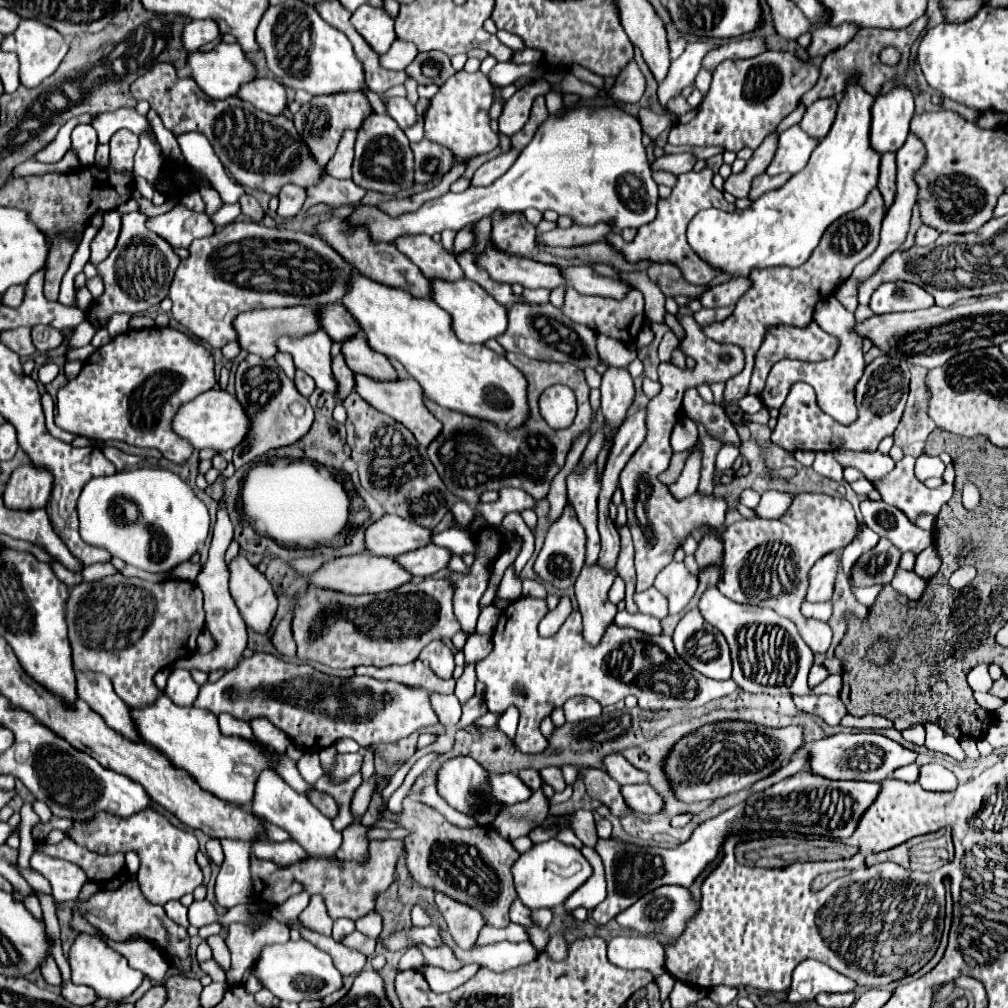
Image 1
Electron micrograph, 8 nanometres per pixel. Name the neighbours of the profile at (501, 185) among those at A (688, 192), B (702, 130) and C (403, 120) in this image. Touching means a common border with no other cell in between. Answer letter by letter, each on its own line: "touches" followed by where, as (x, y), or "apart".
A: touches (655, 216)
B: apart
C: apart

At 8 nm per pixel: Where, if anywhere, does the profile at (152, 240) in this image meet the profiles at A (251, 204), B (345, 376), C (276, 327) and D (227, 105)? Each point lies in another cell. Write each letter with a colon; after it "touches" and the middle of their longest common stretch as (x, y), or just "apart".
A: apart
B: apart
C: apart
D: apart

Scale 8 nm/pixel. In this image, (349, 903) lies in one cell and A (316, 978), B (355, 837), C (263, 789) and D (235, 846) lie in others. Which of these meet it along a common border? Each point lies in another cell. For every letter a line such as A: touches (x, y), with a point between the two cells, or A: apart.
A: apart
B: touches (355, 860)
C: touches (322, 858)
D: touches (251, 876)

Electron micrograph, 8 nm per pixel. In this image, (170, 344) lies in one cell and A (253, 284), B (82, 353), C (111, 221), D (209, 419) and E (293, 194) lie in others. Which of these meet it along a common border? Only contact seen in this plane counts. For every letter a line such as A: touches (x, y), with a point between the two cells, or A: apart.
A: touches (197, 339)
B: touches (89, 356)
C: apart
D: touches (175, 415)
E: apart

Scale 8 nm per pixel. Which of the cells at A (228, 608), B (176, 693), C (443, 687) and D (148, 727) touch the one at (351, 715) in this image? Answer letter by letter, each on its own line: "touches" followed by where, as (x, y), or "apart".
A: touches (235, 666)
B: touches (196, 697)
C: touches (393, 681)
D: touches (205, 709)

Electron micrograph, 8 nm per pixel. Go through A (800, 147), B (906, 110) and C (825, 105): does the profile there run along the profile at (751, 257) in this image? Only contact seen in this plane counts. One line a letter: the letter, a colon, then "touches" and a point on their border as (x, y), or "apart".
A: touches (807, 162)
B: touches (869, 130)
C: touches (832, 123)

